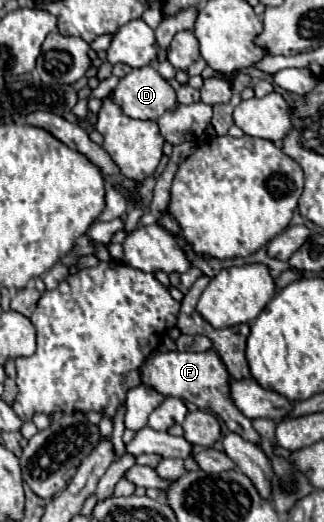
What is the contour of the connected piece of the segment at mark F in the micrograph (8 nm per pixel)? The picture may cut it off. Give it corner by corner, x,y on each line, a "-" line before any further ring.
206,350
206,352
154,352
142,364
140,376
142,376
142,384
152,386
160,394
176,396
176,398
182,398
182,400
198,406
200,410
214,412
222,422
226,422
228,430
242,434
242,438
246,438
254,444
260,442
260,436
252,428
250,420
234,406
234,400
230,398
230,384
228,384
230,376
228,376
224,362
218,358
218,354
214,350

